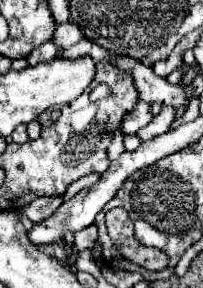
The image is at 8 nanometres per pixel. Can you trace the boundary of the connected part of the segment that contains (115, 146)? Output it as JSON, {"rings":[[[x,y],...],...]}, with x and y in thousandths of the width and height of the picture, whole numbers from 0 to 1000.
{"rings":[[[576,441],[576,448],[557,455],[557,490],[547,490],[537,517],[527,517],[537,559],[567,559],[606,524],[616,524],[616,510],[606,510],[606,448]]]}

